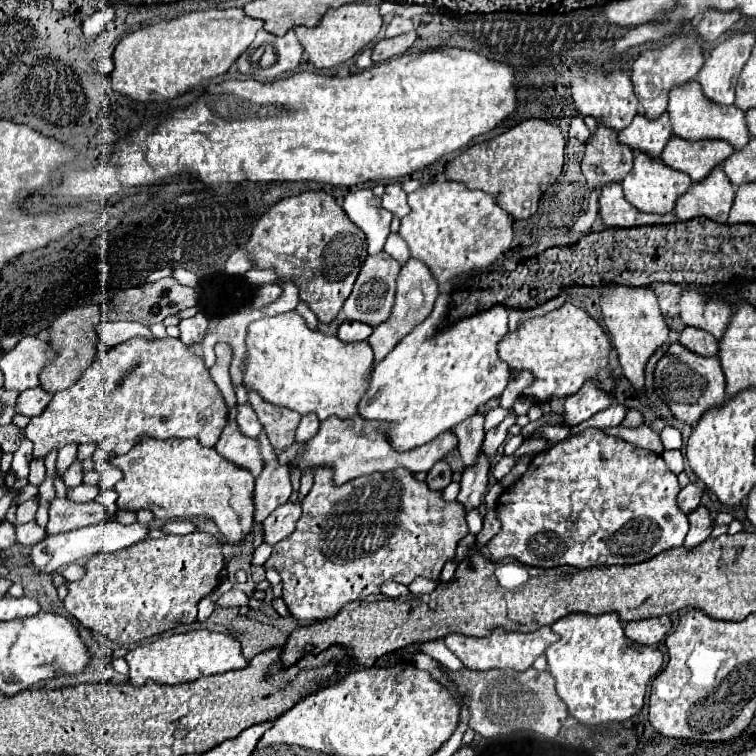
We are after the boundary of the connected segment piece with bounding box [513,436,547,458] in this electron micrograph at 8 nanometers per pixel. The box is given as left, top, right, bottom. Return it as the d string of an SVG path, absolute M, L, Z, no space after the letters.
M529 436L529 438L525 438L525 442L513 452L513 456L519 458L519 456L523 456L523 454L539 454L541 450L545 450L545 444L547 444L547 440L537 438L537 436Z

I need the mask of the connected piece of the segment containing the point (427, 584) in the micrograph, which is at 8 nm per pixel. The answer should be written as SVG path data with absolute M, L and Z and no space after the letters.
M419 578L417 582L413 582L411 584L411 592L413 594L429 594L429 592L433 592L435 588L437 588L437 580L427 580L427 578Z

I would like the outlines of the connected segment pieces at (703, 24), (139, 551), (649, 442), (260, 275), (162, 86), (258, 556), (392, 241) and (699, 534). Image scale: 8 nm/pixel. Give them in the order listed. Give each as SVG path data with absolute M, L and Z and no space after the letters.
M707 10L703 14L703 20L697 24L697 34L705 42L717 40L721 34L725 34L737 20L739 12L719 12L719 10Z
M207 532L143 540L109 556L91 556L83 578L69 582L63 604L85 628L117 644L133 644L197 620L197 604L221 584L221 542Z
M641 424L637 428L625 428L625 426L615 426L615 428L605 428L603 430L609 436L617 436L623 440L629 440L631 444L639 446L639 448L647 448L653 450L657 454L663 454L663 444L659 440L659 434L655 430L651 430L647 424Z
M249 270L245 274L245 278L251 284L269 284L269 282L277 280L277 272L273 272L273 270Z
M241 8L197 10L167 22L143 26L127 34L115 48L113 88L139 102L171 100L203 80L225 74L261 28L263 22L245 16Z
M263 542L263 544L253 552L253 560L251 560L251 564L253 564L253 566L261 566L261 564L267 562L269 556L271 556L271 546Z
M389 232L387 240L385 240L385 248L383 248L383 252L391 254L399 264L405 264L405 262L411 258L409 246L407 246L405 240L401 240L401 236L395 234L395 232Z
M699 506L695 512L691 512L689 516L689 524L691 524L691 530L685 538L685 546L687 548L693 548L697 544L701 544L703 540L707 540L711 536L711 530L713 530L713 520L709 518L709 512Z

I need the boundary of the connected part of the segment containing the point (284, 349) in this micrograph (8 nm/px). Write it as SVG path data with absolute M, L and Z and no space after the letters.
M295 310L252 322L245 340L243 384L269 404L285 406L299 414L315 412L319 420L329 416L349 418L357 414L357 404L369 388L369 366L373 362L369 342L349 344L341 342L337 336L305 326L305 320Z

